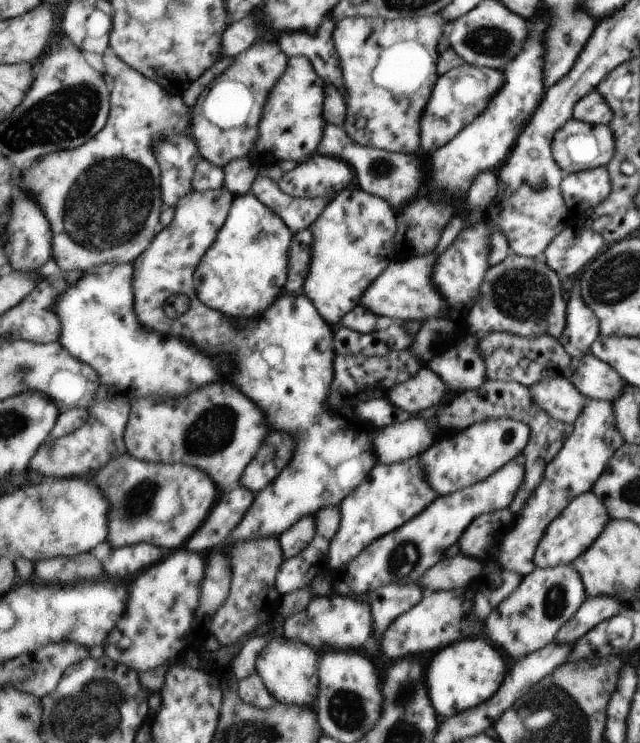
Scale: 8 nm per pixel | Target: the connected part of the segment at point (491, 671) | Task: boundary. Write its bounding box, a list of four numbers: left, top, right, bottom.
[425,638,505,719]

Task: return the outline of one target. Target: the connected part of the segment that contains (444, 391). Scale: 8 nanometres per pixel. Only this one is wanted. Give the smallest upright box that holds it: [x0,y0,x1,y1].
[386,365,451,414]

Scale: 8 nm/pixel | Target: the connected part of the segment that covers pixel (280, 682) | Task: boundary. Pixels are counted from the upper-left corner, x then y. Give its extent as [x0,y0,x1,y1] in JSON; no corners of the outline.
[255,636,319,708]

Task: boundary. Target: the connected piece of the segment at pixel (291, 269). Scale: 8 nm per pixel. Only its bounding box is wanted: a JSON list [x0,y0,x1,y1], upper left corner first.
[282,229,312,295]

